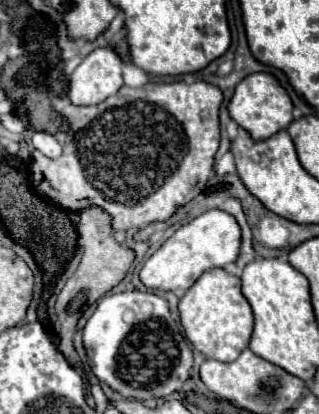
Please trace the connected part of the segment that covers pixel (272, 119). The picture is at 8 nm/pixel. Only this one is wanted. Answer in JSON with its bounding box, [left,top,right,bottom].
[230,72,294,140]

